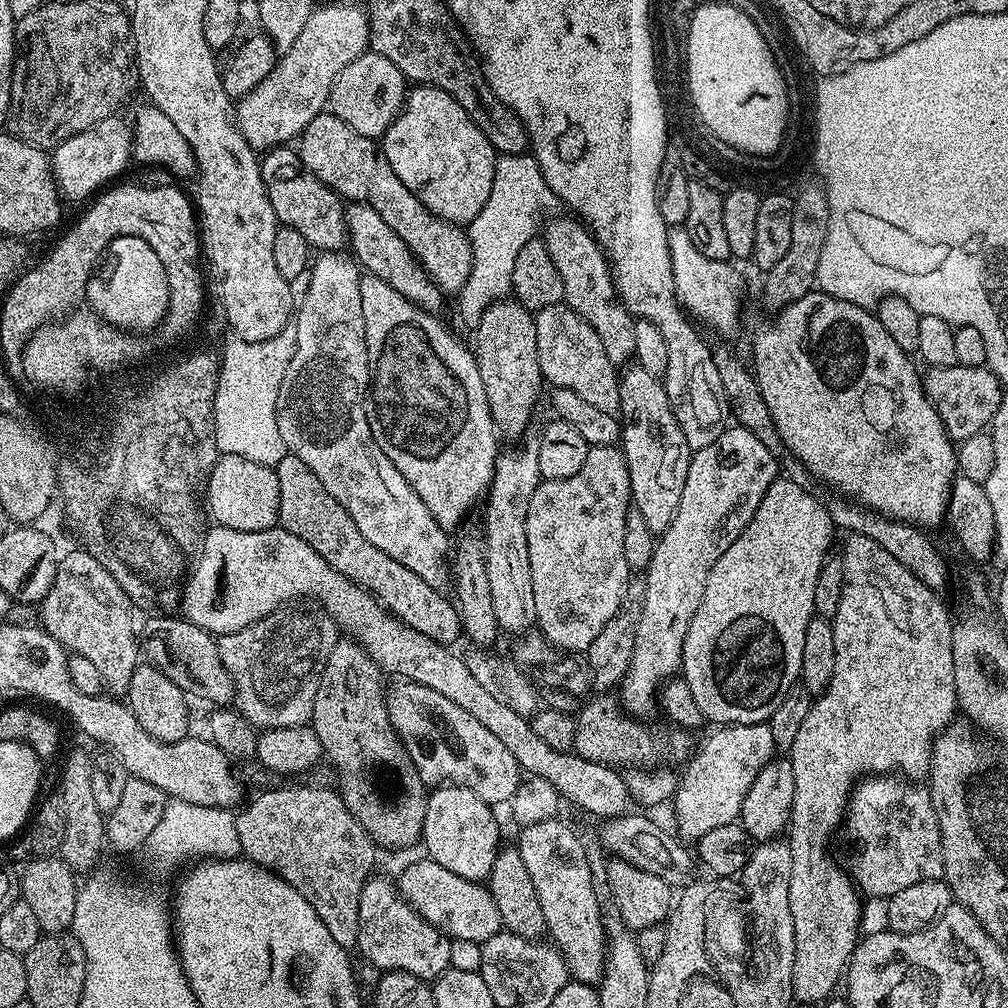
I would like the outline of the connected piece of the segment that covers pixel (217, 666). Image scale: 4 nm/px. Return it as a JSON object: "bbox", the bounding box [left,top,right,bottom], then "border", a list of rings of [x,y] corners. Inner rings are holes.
{"bbox":[142,620,234,706],"border":[[[152,620],[148,624],[148,633],[142,636],[142,656],[153,664],[174,686],[178,686],[189,697],[209,700],[212,706],[228,706],[233,703],[234,689],[232,679],[218,654],[217,637],[211,632],[194,626],[188,620]]]}

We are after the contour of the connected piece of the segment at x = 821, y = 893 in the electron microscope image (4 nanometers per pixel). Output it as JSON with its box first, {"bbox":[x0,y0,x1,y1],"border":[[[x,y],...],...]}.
{"bbox":[786,535,958,1004],"border":[[[849,535],[848,541],[844,544],[842,559],[844,562],[844,573],[842,574],[842,602],[838,602],[838,610],[835,616],[831,617],[831,624],[834,632],[835,665],[834,676],[830,679],[830,684],[826,686],[823,693],[817,695],[812,702],[810,714],[802,721],[802,727],[798,730],[798,735],[794,738],[794,746],[790,749],[790,759],[794,766],[794,802],[792,803],[792,819],[788,821],[786,829],[786,843],[792,855],[791,875],[790,875],[790,911],[794,922],[794,970],[793,970],[793,997],[804,1004],[816,1004],[827,1001],[833,995],[836,987],[841,987],[846,976],[846,969],[851,961],[852,954],[856,950],[856,945],[861,939],[860,914],[862,911],[862,896],[858,891],[853,879],[848,875],[843,867],[839,868],[834,861],[828,857],[828,843],[832,840],[832,835],[838,832],[843,825],[845,815],[848,810],[848,799],[852,796],[852,790],[857,783],[869,776],[879,776],[881,774],[899,774],[913,782],[920,782],[927,777],[928,771],[932,768],[932,747],[936,741],[936,735],[957,719],[958,705],[956,703],[956,687],[954,686],[954,654],[952,653],[952,625],[953,617],[948,617],[948,612],[944,609],[944,604],[939,600],[937,593],[933,589],[914,578],[894,554],[882,550],[874,538],[865,536]]]}

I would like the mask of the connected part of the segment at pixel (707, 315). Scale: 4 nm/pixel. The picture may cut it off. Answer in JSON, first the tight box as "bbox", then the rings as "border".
{"bbox":[668,228,744,336],"border":[[[673,228],[668,234],[670,262],[674,270],[676,298],[687,310],[693,321],[705,324],[716,332],[728,336],[740,324],[740,295],[744,292],[744,280],[738,269],[728,260],[711,260],[690,242],[690,234],[683,228]]]}

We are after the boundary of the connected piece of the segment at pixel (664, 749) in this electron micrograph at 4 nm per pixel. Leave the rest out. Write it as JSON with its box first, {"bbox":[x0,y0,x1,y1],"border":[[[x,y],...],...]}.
{"bbox":[573,692,694,770],"border":[[[610,692],[595,695],[582,710],[577,713],[573,753],[586,761],[606,764],[608,767],[650,770],[657,767],[668,752],[678,758],[689,757],[694,748],[691,733],[685,729],[672,728],[668,737],[660,731],[644,724],[624,711],[619,699]]]}

